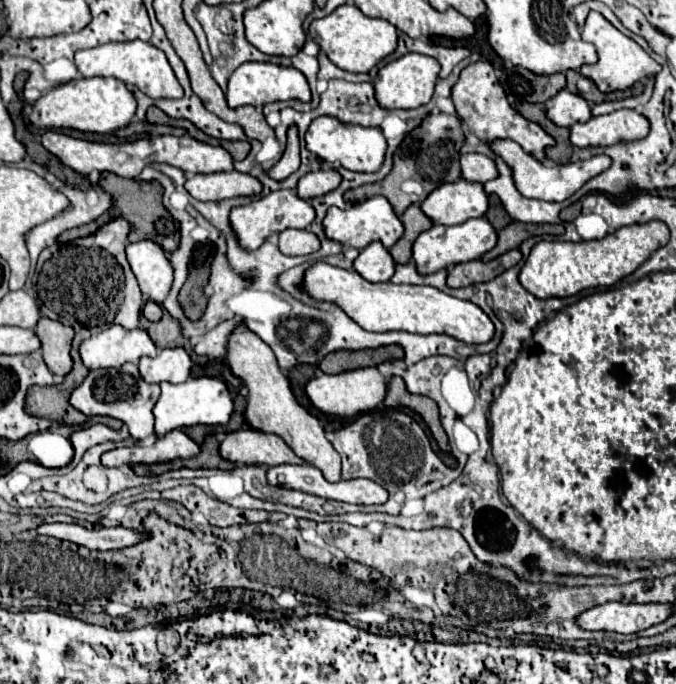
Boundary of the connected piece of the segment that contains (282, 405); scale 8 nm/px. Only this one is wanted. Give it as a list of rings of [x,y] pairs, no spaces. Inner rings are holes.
[[[240,325],[228,343],[228,363],[232,367],[232,373],[240,377],[248,387],[248,405],[246,405],[246,421],[250,427],[280,435],[292,451],[302,457],[306,463],[318,467],[328,481],[340,481],[340,455],[332,447],[332,443],[326,439],[324,427],[316,417],[312,417],[294,397],[288,379],[280,373],[276,357],[272,349],[256,337],[252,331],[248,331],[244,325]]]

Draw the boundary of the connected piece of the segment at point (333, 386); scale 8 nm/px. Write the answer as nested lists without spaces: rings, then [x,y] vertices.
[[[366,367],[366,369],[354,369],[354,371],[344,371],[338,375],[326,375],[318,373],[308,385],[306,393],[314,407],[318,407],[322,413],[330,415],[340,415],[340,417],[354,417],[358,413],[374,409],[378,403],[382,403],[386,395],[386,379],[380,375],[376,367]]]

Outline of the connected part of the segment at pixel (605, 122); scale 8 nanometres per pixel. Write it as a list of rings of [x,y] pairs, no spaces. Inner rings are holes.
[[[618,109],[614,113],[608,115],[598,115],[592,117],[586,123],[576,123],[570,127],[570,141],[576,147],[606,147],[606,145],[614,145],[618,141],[632,141],[632,139],[644,139],[650,133],[650,125],[648,119],[634,111],[634,109]]]

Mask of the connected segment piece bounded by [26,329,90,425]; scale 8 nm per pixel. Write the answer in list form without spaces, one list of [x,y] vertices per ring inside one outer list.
[[[78,329],[76,331],[76,337],[72,341],[74,367],[66,375],[66,381],[62,385],[56,385],[56,387],[32,387],[28,391],[26,409],[32,415],[46,417],[46,419],[56,419],[58,423],[66,423],[66,425],[82,425],[88,419],[84,413],[74,409],[70,405],[70,401],[68,401],[68,397],[72,395],[72,389],[76,389],[84,381],[84,377],[88,375],[88,367],[82,363],[80,353],[78,353],[78,347],[86,337],[90,337],[88,329]]]

